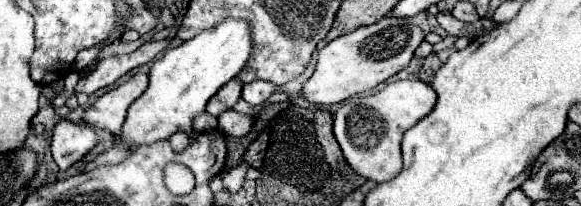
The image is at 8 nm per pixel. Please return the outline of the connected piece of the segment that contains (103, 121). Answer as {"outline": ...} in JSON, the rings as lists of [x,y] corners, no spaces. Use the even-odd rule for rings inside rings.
{"outline":[[[135,73],[129,81],[101,95],[89,109],[85,109],[81,117],[83,123],[103,129],[113,137],[119,137],[129,105],[137,97],[141,97],[145,89],[147,89],[147,73]]]}

